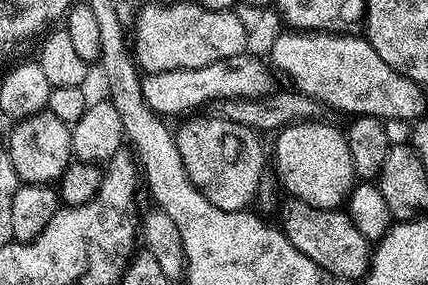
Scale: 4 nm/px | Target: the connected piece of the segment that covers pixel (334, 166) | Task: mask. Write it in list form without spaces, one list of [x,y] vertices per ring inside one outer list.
[[[322,120],[297,122],[294,126],[284,127],[276,135],[277,147],[271,150],[271,162],[277,165],[277,174],[281,177],[281,186],[289,193],[290,199],[306,202],[315,208],[336,210],[348,199],[355,185],[353,169],[351,168],[351,151],[347,149],[344,133],[333,126],[328,126]]]

